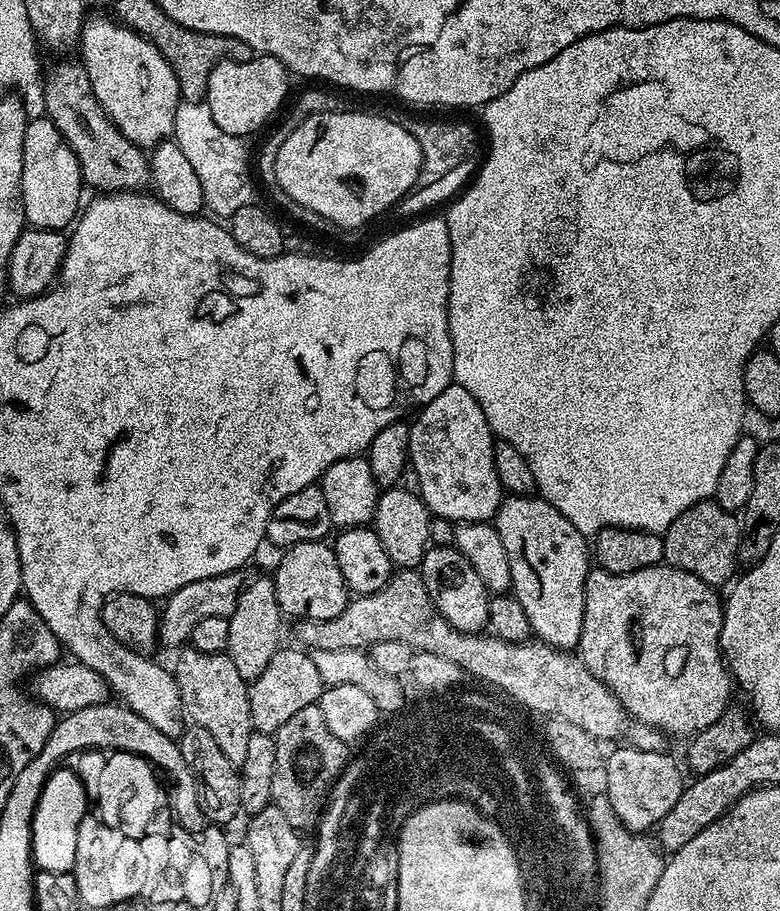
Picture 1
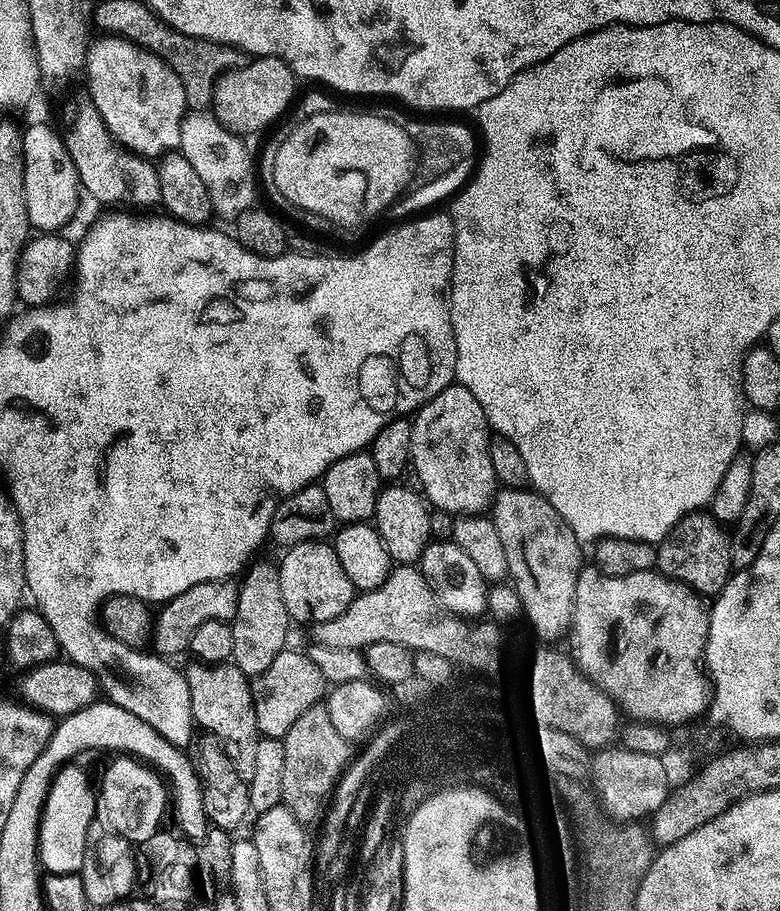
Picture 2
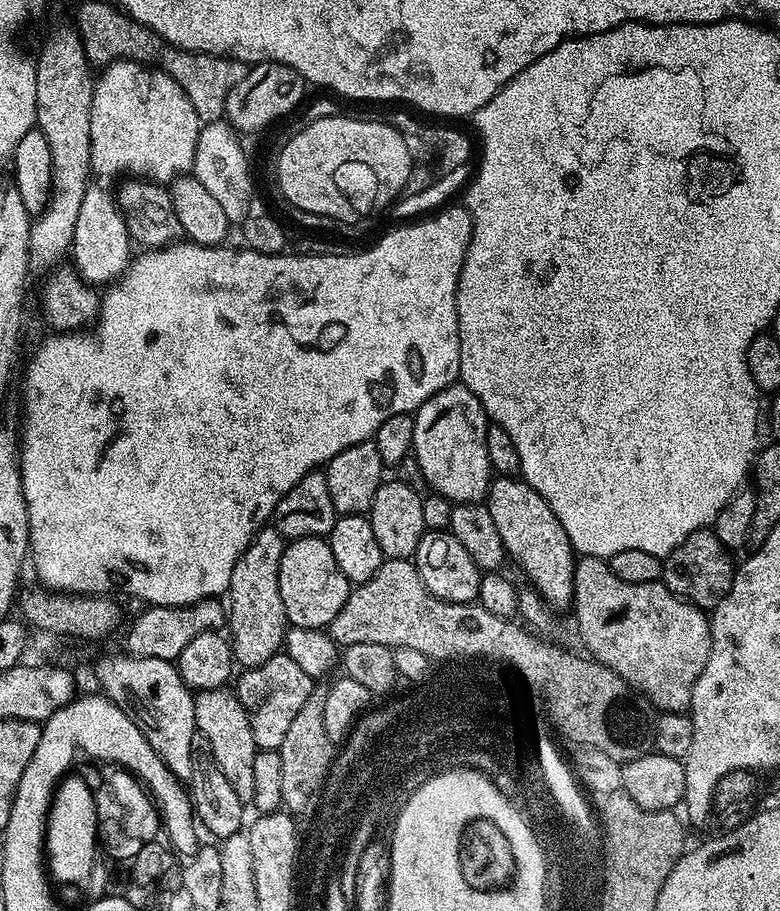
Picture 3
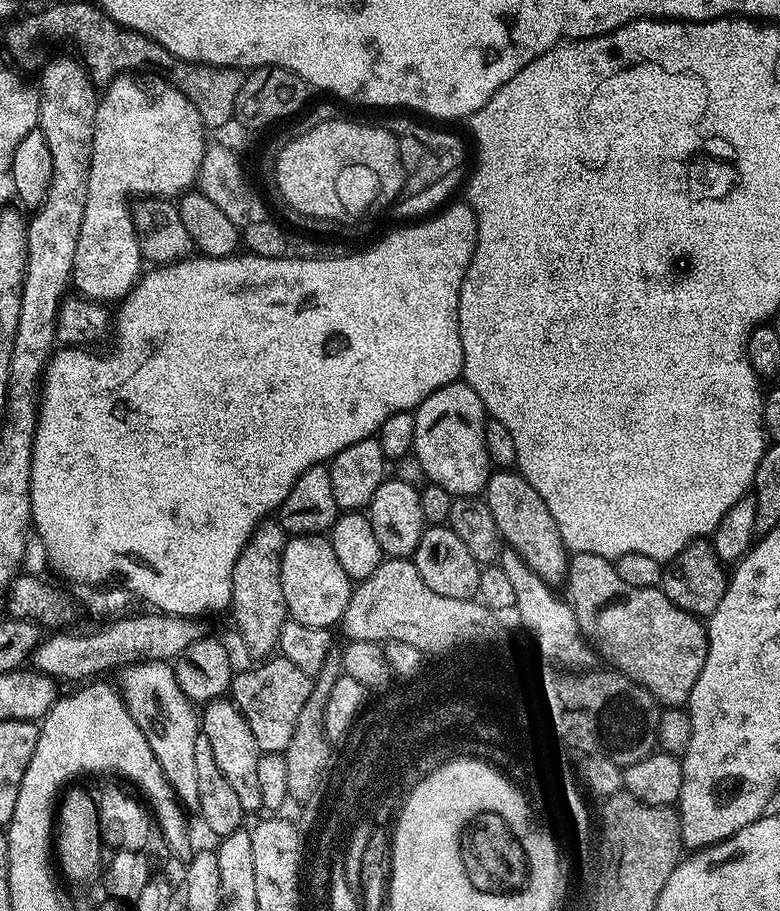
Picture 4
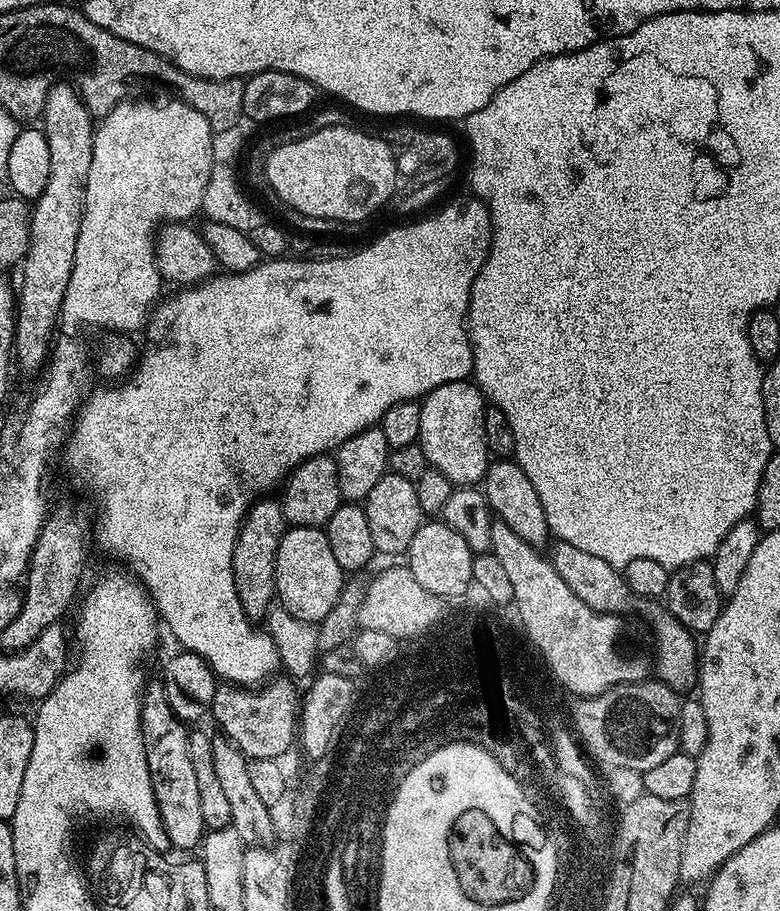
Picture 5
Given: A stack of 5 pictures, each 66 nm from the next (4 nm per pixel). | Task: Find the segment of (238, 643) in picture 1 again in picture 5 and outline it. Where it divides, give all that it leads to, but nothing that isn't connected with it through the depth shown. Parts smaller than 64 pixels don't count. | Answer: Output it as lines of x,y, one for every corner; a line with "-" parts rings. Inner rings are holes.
260,498
256,505
247,509
244,517
244,523
240,525
240,533
236,539
236,545
234,546
234,554
232,555
232,573
234,574
234,586
238,590
238,598
242,602
242,610
247,614
248,619
253,622
263,621
267,617
269,608
273,607
274,601
277,599
276,594
276,559
278,558
278,542
282,542
286,531
286,521
284,518
284,510
279,499
276,500
264,500
268,498

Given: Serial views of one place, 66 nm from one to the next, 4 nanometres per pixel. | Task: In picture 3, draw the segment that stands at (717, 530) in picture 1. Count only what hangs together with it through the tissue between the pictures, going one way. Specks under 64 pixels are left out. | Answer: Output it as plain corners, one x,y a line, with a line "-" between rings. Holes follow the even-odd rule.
701,530
690,534
669,556
663,557
662,582
681,600
705,610
711,610
728,593
734,575
734,563
718,542
715,531

